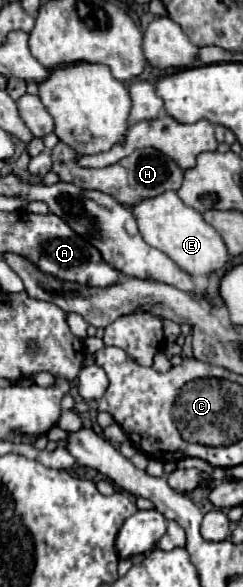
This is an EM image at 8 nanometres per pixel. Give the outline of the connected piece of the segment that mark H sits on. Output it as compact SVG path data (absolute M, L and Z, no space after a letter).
M58 143L52 149L52 171L60 177L60 181L64 183L72 183L80 189L96 189L102 193L112 195L118 203L126 205L126 207L134 207L138 205L142 199L150 199L156 197L160 193L166 193L168 189L180 189L182 179L184 179L184 171L164 153L152 149L152 147L144 147L144 149L136 149L130 157L118 161L116 165L104 167L104 169L80 169L76 165L76 153L64 145Z

